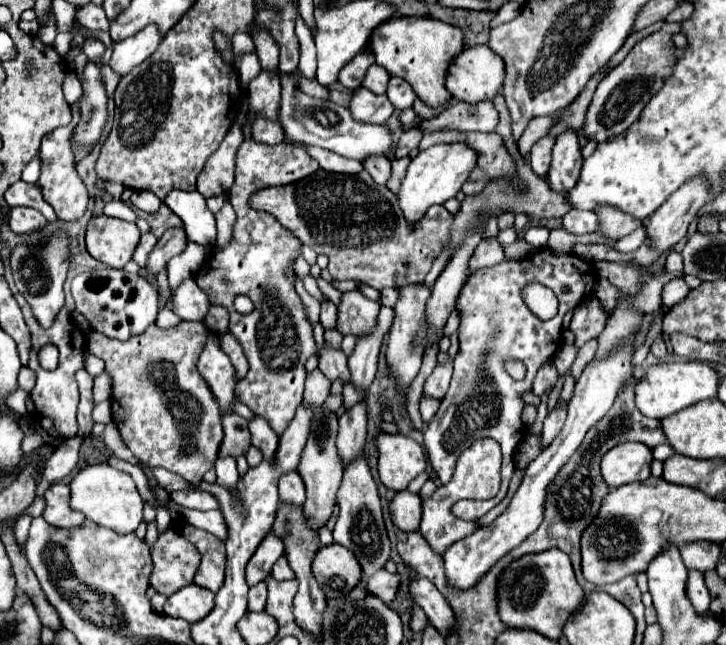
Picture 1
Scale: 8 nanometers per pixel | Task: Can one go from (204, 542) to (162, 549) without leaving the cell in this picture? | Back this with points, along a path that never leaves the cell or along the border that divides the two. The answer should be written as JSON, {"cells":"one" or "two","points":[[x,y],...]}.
{"cells":"two","points":[[179,522],[178,531],[191,544],[195,545],[195,548],[201,555],[201,563],[193,578],[193,583]]}

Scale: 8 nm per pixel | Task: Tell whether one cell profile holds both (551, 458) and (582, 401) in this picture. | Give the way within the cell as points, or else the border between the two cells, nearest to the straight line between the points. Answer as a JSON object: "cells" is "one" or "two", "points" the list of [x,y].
{"cells":"one","points":[[555,459],[571,438]]}

